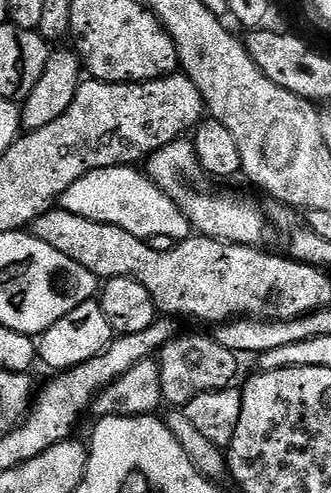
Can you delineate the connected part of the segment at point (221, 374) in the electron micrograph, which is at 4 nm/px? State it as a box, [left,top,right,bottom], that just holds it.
[157,333,240,407]

